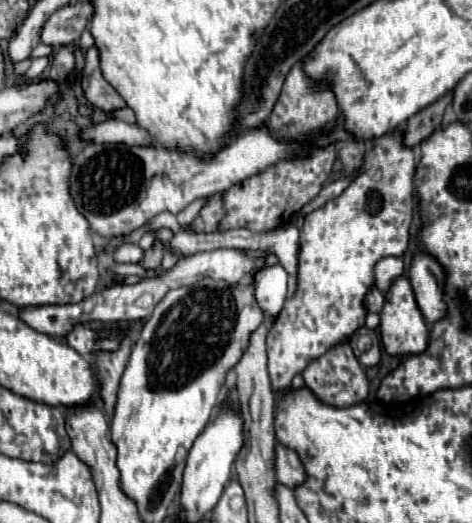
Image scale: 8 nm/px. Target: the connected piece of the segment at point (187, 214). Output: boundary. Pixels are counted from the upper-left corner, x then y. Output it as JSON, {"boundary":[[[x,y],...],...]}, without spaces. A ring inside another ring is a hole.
{"boundary":[[[194,200],[194,204],[190,204],[190,206],[186,206],[176,218],[178,218],[178,222],[182,224],[182,226],[186,226],[186,224],[190,224],[190,220],[194,220],[194,216],[198,214],[198,210],[202,208],[202,204],[204,204],[204,200]]]}

